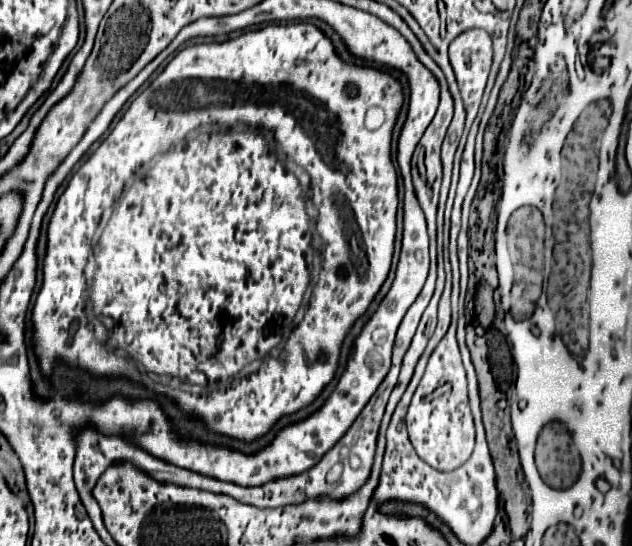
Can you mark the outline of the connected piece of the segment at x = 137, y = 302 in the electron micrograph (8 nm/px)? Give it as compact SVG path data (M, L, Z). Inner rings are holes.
M300 22L300 24L288 24L288 26L266 26L266 28L262 28L262 30L256 30L256 32L246 32L246 34L242 34L242 36L238 36L238 38L232 38L232 40L226 40L226 42L222 42L222 44L220 44L220 42L212 42L212 44L194 44L194 46L188 46L188 48L184 48L184 50L182 50L182 52L180 52L180 54L178 54L178 56L174 56L174 58L172 58L172 62L170 62L170 64L168 64L168 66L166 66L166 68L164 68L164 70L162 70L162 74L160 74L160 76L158 76L158 78L156 78L156 80L154 80L154 82L152 82L152 84L150 84L150 86L148 86L148 88L146 88L146 90L144 90L144 92L142 92L142 94L140 94L140 96L136 96L136 100L134 100L134 102L132 102L132 104L130 104L130 108L128 108L128 110L126 110L126 112L124 112L124 116L122 116L122 118L120 118L120 120L118 120L118 124L116 124L116 126L114 126L114 130L112 130L112 132L110 132L110 134L108 134L108 136L106 136L106 140L104 140L104 142L102 142L102 144L100 144L100 146L98 146L98 150L96 150L96 152L94 152L94 154L92 154L92 156L90 156L90 158L88 158L88 160L86 160L86 162L84 162L84 164L82 164L82 166L80 166L80 170L78 170L78 172L76 172L76 174L74 174L74 176L72 176L72 180L70 180L70 182L68 182L68 186L66 186L66 190L64 190L64 194L62 194L62 196L60 196L60 200L58 200L58 204L56 204L56 210L54 210L54 214L52 214L52 220L50 220L50 224L48 224L48 250L46 250L46 258L44 258L44 282L42 282L42 290L40 290L40 294L38 294L38 298L36 298L36 304L34 304L34 312L32 312L32 322L34 322L34 348L36 348L36 354L38 354L38 358L40 358L40 366L42 366L42 372L44 372L44 374L50 374L50 372L52 372L52 364L54 364L54 362L56 362L56 360L58 360L58 358L62 358L62 360L66 360L66 362L68 362L68 364L72 364L72 366L80 366L80 368L84 368L84 371L85 371L85 372L87 372L87 373L89 373L89 374L91 374L91 375L92 375L92 376L94 376L94 377L96 377L96 378L100 378L100 377L112 377L112 378L118 378L118 377L128 377L128 378L130 378L130 379L132 379L132 380L133 380L133 381L134 381L134 382L136 382L136 383L140 383L140 384L142 384L142 385L144 385L144 386L146 386L146 387L147 387L147 388L148 388L148 389L149 389L149 390L150 390L150 391L151 391L151 392L153 392L153 393L154 393L154 394L155 394L155 395L166 395L166 396L168 396L168 397L169 397L169 398L171 398L171 399L172 399L172 400L173 400L173 401L175 401L175 402L178 402L178 404L180 404L180 408L184 408L184 412L188 412L188 414L196 414L196 416L200 416L200 418L202 418L202 420L204 420L204 422L206 422L206 424L208 424L208 428L210 428L210 430L212 430L212 432L218 432L218 434L226 434L226 436L232 436L232 438L240 438L240 440L246 440L246 442L250 442L250 440L254 440L254 438L260 438L260 436L262 436L262 434L266 434L266 432L268 432L268 428L270 428L270 426L272 426L272 424L274 424L274 422L276 422L276 420L278 420L278 418L280 418L280 416L284 416L284 414L292 414L292 412L296 412L296 410L300 410L300 408L304 408L304 406L308 406L308 404L310 404L310 402L312 402L312 400L314 400L314 398L316 398L316 396L318 396L318 394L320 394L320 392L322 392L322 388L324 388L324 386L326 386L326 384L328 384L328 382L330 382L330 380L332 380L332 378L334 378L334 372L336 372L336 364L338 364L338 354L340 354L340 344L342 344L342 340L344 340L344 336L346 336L346 332L348 332L348 328L350 328L350 326L352 326L352 324L354 324L354 322L356 322L356 318L358 318L358 316L362 316L362 314L364 314L364 312L366 312L366 308L368 308L368 304L370 304L370 302L372 302L372 298L374 298L374 296L376 296L376 292L378 292L378 290L380 290L380 286L382 286L382 282L384 282L384 280L386 280L386 276L388 276L388 270L390 270L390 262L392 262L392 250L394 250L394 234L396 234L396 208L398 208L398 190L396 190L396 170L394 170L394 164L392 164L392 160L390 160L390 138L392 138L392 126L394 126L394 122L396 122L396 114L398 114L398 110L400 110L400 106L402 106L402 92L400 92L400 84L398 84L398 82L396 82L396 80L394 80L394 78L392 78L392 76L390 76L390 74L386 74L386 72L380 72L380 70L374 70L374 68L368 68L368 66L356 66L356 64L346 64L346 62L342 62L342 60L340 60L340 58L338 58L338 56L336 56L336 54L334 54L334 46L332 46L332 42L330 42L330 40L328 40L328 38L326 38L326 36L324 36L324 34L322 34L322 32L320 32L320 30L318 30L318 28L316 28L316 26L312 26L312 24L304 24L304 22ZM372 106L380 106L380 108L382 108L382 110L384 110L384 112L386 112L386 122L384 122L384 124L382 124L382 126L380 126L380 128L378 128L378 130L368 130L368 128L366 128L366 126L364 126L364 116L366 116L366 110L368 110L368 108L372 108ZM238 122L244 122L244 124L246 124L246 125L247 125L247 126L248 126L248 128L247 128L247 129L246 129L246 130L244 130L244 131L237 131L237 130L234 130L234 129L232 129L232 127L233 127L233 126L232 126L232 124L238 124ZM274 140L278 140L278 148L282 148L282 152L286 152L286 156L284 156L284 158L288 158L288 160L292 160L292 162L294 162L294 164L298 164L298 166L300 166L300 168L304 168L304 170L306 170L306 174L308 174L308 176L310 176L310 188L308 188L308 196L310 196L310 200L312 200L312 204L314 204L314 206L316 206L316 208L318 208L318 220L316 220L316 232L318 232L318 236L320 236L320 238L322 238L322 240L324 240L324 248L322 248L322 246L320 246L320 278L318 278L318 282L316 282L316 284L314 284L314 288L312 288L312 304L308 304L308 306L306 306L306 312L304 312L304 318L302 318L302 322L300 322L300 324L298 324L298 328L296 328L296 330L294 330L294 332L292 332L292 336L290 336L290 340L286 340L286 344L282 344L282 350L280 350L280 352L278 352L278 356L268 356L268 360L266 360L266 362L264 362L264 364L262 364L262 366L260 366L260 370L258 370L258 372L254 372L254 374L248 374L248 376L242 376L242 378L237 378L237 377L238 377L238 376L239 376L239 375L240 375L240 374L241 374L241 373L242 373L242 371L243 371L243 369L244 369L244 366L246 366L246 364L248 364L248 362L250 362L250 360L254 360L254 358L260 358L260 356L264 356L264 354L268 354L268 352L270 352L270 350L272 350L272 348L274 348L274 346L278 346L278 344L280 344L280 340L282 340L282 336L280 336L280 334L282 334L282 330L284 330L284 326L286 326L286 324L290 324L290 322L292 322L292 318L294 318L294 314L296 314L296 310L298 310L298 306L300 306L300 302L302 302L302 300L304 300L304 290L306 290L306 284L308 284L308 283L309 283L309 281L310 281L310 256L312 256L312 248L310 248L310 240L312 240L312 236L310 236L310 222L308 222L308 216L306 216L306 214L304 214L304 202L302 202L302 198L300 198L300 186L298 186L298 180L296 180L296 178L294 178L294 176L292 176L292 174L288 174L288 172L286 172L286 170L284 170L284 166L282 166L282 162L280 162L280 158L274 158L274 156L272 156L272 154L270 154L270 152L269 152L269 148L270 148L270 147L269 147L269 145L270 145L270 143L271 143L271 142L272 142L272 141L273 141L273 142L275 142L275 141L274 141ZM156 154L158 154L158 158L156 158L156 164L154 164L154 166L152 166L152 168L150 168L150 172L148 172L148 174L146 174L146 176L145 176L145 174L143 174L143 175L142 175L142 176L136 176L136 174L134 174L134 172L136 172L136 170L138 170L138 168L140 168L140 166L142 166L142 164L146 164L146 160L152 160L152 158L154 158L154 156L156 156ZM104 208L105 208L105 210L108 210L108 211L110 211L110 212L111 212L111 213L112 213L112 218L110 218L110 222L108 222L108 226L106 226L106 228L104 228L104 234L101 234L101 237L100 237L100 240L98 240L98 242L97 242L97 243L94 243L94 242L93 242L93 244L92 244L92 234L94 234L94 230L96 230L96 226L98 226L98 222L100 222L100 218L102 218L102 212L105 212L105 210L104 210ZM90 244L92 244L92 246L93 246L93 256L94 256L94 258L96 258L96 266L98 266L98 270L96 270L96 274L94 274L94 278L92 278L92 286L90 286L90 296L88 296L88 300L90 300L90 304L92 304L92 306L94 306L94 316L98 316L98 318L100 318L100 320L102 320L102 322L104 322L104 324L106 324L106 326L108 326L108 330L110 330L110 344L112 344L112 346L120 346L120 348L124 348L124 350L126 350L126 352L128 352L128 356L132 356L132 359L131 359L131 358L129 358L129 357L128 357L128 356L126 356L126 355L125 355L125 356L118 356L118 352L110 352L110 348L106 348L106 342L102 342L102 340L98 340L98 338L96 338L96 336L94 336L94 326L92 326L92 318L90 318L90 320L86 320L86 316L88 316L88 314L86 314L86 276L84 276L84 266L86 266L86 262L88 262L88 256L90 256ZM78 328L84 328L84 346L82 346L82 342L80 342L80 346L76 346L76 344L74 344L74 336L76 336L76 330L78 330ZM133 360L136 360L136 362L140 362L140 364L144 364L144 368L146 368L146 370L148 370L148 372L154 372L154 374L170 374L170 376L178 376L178 378L180 378L180 380L188 380L188 382L192 382L192 384L198 384L198 386L200 386L200 387L201 387L201 388L202 388L202 389L204 389L204 390L202 390L202 393L201 393L201 394L192 394L192 393L190 393L190 392L186 392L186 393L185 393L185 391L183 391L183 390L182 390L182 389L181 389L181 388L178 388L178 387L177 387L177 388L173 388L173 387L172 387L172 386L171 386L171 379L170 379L170 378L169 378L169 377L168 377L168 376L157 376L157 375L154 375L154 374L150 374L150 373L147 373L147 372L140 372L140 370L142 370L142 369L141 369L141 368L140 368L140 366L139 366L139 365L137 365L137 364L136 364L136 363L135 363L135 362L134 362L134 361L133 361Z

